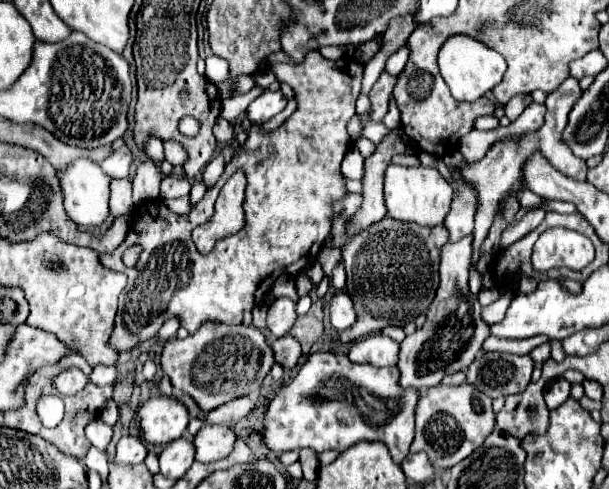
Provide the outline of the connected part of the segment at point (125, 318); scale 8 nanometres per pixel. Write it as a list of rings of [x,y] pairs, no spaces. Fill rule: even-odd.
[[[310,50],[306,60],[298,66],[292,64],[272,64],[274,74],[280,82],[286,82],[294,90],[294,98],[298,102],[296,112],[272,134],[260,134],[260,126],[252,126],[246,142],[238,148],[234,158],[226,164],[224,174],[220,176],[218,184],[212,186],[206,196],[190,210],[188,214],[180,216],[170,212],[160,200],[154,204],[146,204],[138,210],[132,230],[128,232],[126,240],[114,250],[112,254],[102,256],[100,264],[104,268],[112,268],[124,272],[128,276],[128,284],[122,290],[120,306],[116,314],[114,326],[114,348],[130,350],[136,344],[156,336],[164,320],[178,316],[180,324],[194,334],[206,322],[220,322],[220,324],[240,324],[242,312],[252,310],[258,302],[266,298],[270,292],[272,282],[280,274],[300,274],[304,268],[316,262],[316,256],[326,242],[332,230],[332,216],[334,216],[334,202],[344,198],[344,180],[340,176],[340,160],[344,158],[346,150],[352,148],[352,138],[346,130],[348,120],[354,116],[354,104],[360,94],[360,80],[364,72],[364,64],[358,62],[354,56],[344,56],[340,60],[326,60],[318,50]],[[236,170],[242,170],[246,176],[246,198],[244,198],[244,216],[246,224],[240,232],[220,238],[208,256],[198,254],[194,242],[190,240],[190,232],[196,226],[206,224],[214,214],[212,198],[218,198],[218,192],[226,184],[226,178],[232,176]],[[138,244],[142,248],[140,260],[130,268],[118,264],[118,254],[122,254],[128,246]]]

